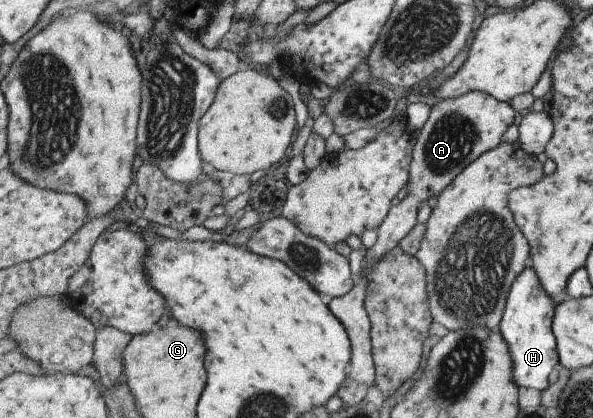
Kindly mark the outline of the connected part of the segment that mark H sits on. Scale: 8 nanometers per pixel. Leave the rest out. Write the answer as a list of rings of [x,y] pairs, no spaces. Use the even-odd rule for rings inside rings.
[[[532,265],[524,268],[507,293],[506,308],[498,324],[500,337],[507,342],[511,350],[513,362],[512,378],[520,389],[536,389],[544,391],[548,387],[548,373],[557,363],[554,351],[554,334],[550,331],[550,317],[552,317],[552,297],[540,285],[539,275],[532,269]]]

